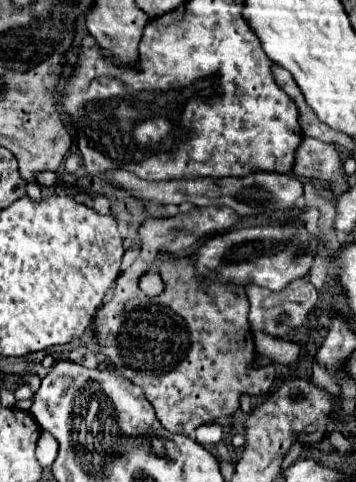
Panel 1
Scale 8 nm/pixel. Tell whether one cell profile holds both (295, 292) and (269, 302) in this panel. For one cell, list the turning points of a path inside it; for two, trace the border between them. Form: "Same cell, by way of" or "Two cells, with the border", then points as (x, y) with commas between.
Same cell, by way of (282, 296)

